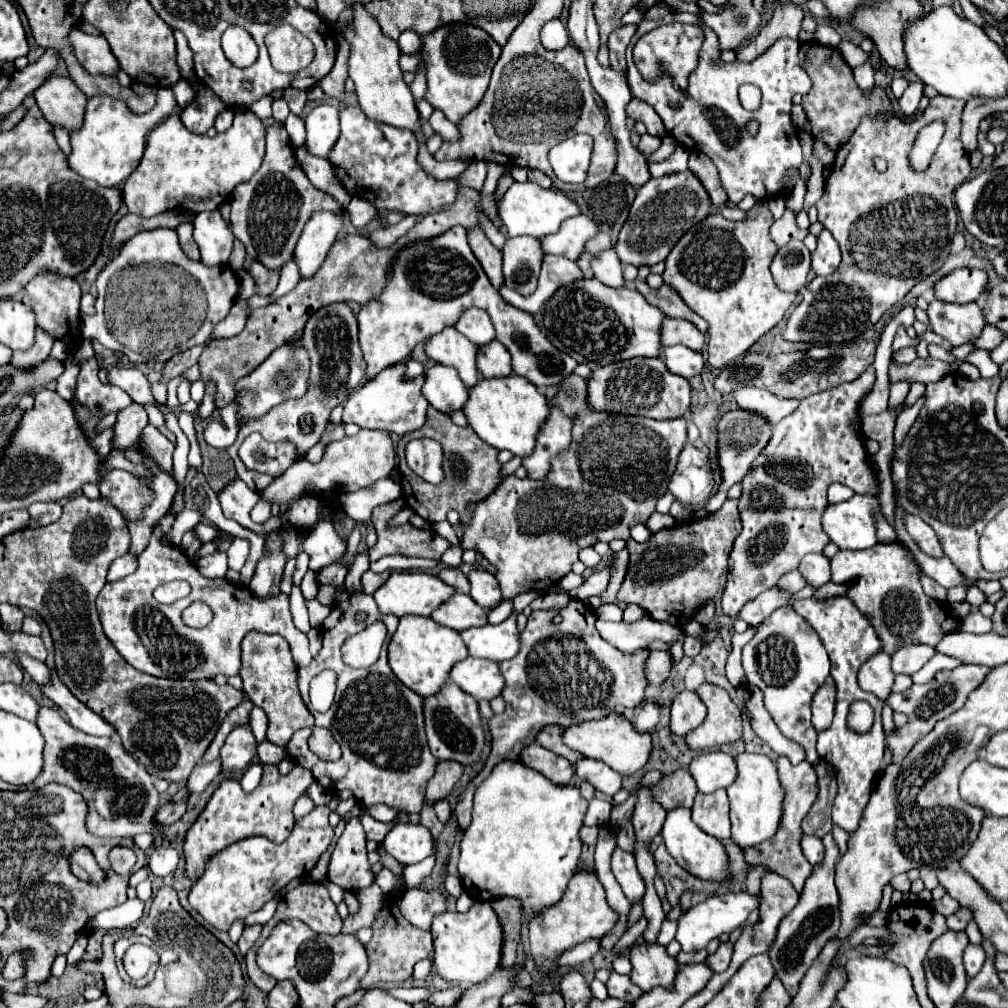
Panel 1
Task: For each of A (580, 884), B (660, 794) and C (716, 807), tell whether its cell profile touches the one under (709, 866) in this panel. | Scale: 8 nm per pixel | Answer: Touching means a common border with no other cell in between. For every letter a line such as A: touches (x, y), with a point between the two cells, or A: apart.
A: apart
B: touches (679, 806)
C: touches (701, 828)

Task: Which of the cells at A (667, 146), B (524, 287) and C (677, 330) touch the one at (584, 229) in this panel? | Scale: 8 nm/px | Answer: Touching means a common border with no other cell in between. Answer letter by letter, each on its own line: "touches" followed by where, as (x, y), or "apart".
A: apart
B: touches (541, 247)
C: apart

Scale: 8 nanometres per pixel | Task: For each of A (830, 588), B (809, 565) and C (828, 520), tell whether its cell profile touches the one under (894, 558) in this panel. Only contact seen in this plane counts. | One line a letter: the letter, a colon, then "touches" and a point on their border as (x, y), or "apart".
A: touches (841, 583)
B: touches (830, 569)
C: touches (858, 549)

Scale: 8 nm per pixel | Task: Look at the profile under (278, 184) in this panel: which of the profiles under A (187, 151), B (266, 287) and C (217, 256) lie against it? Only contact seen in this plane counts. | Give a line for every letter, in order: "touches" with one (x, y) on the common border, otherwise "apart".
A: touches (257, 169)
B: touches (266, 266)
C: touches (232, 232)

